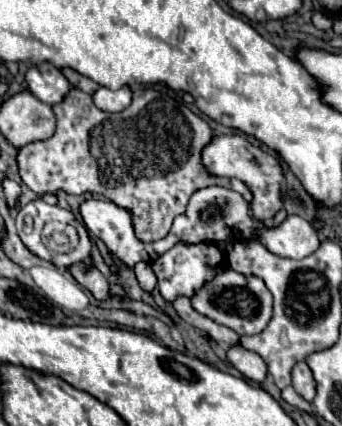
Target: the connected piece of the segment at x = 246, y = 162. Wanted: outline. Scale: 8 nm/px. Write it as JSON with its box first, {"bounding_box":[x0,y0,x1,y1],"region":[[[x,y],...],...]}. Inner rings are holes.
{"bounding_box":[201,134,283,222],"region":[[[241,134],[213,136],[213,140],[203,146],[201,164],[213,176],[237,178],[237,180],[245,182],[251,188],[253,200],[255,200],[255,216],[251,216],[253,220],[269,222],[281,210],[281,206],[283,206],[283,200],[281,200],[283,170],[281,170],[281,166],[275,156],[265,154],[261,148],[253,146],[245,136],[241,136]]]}

